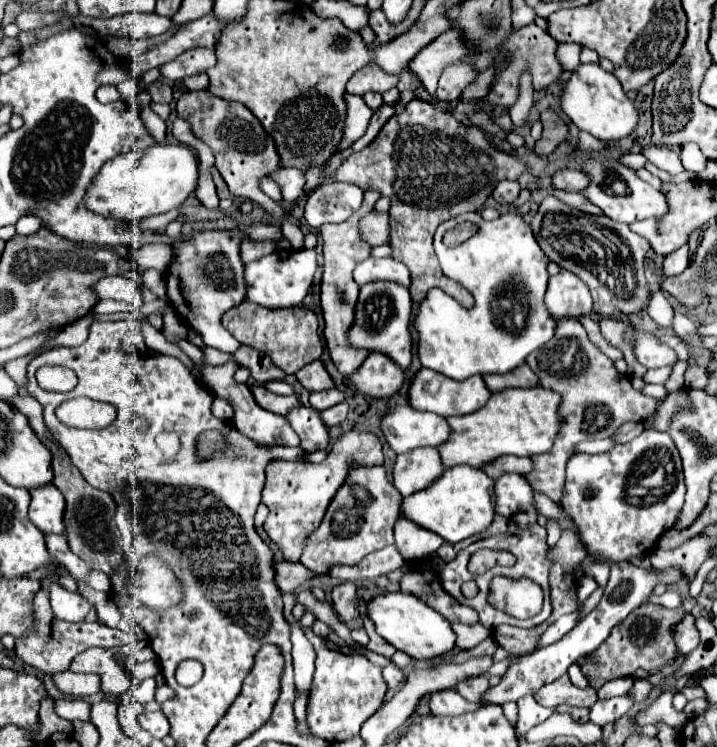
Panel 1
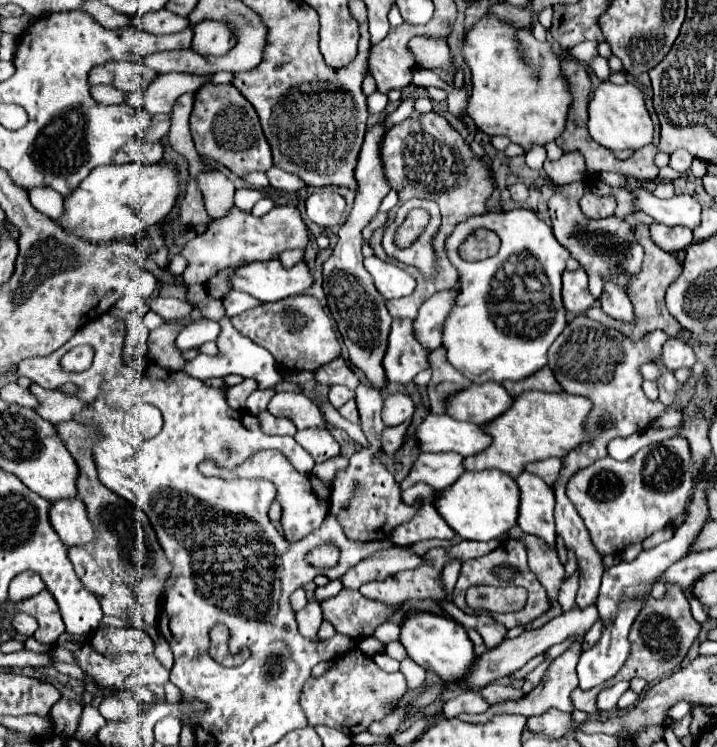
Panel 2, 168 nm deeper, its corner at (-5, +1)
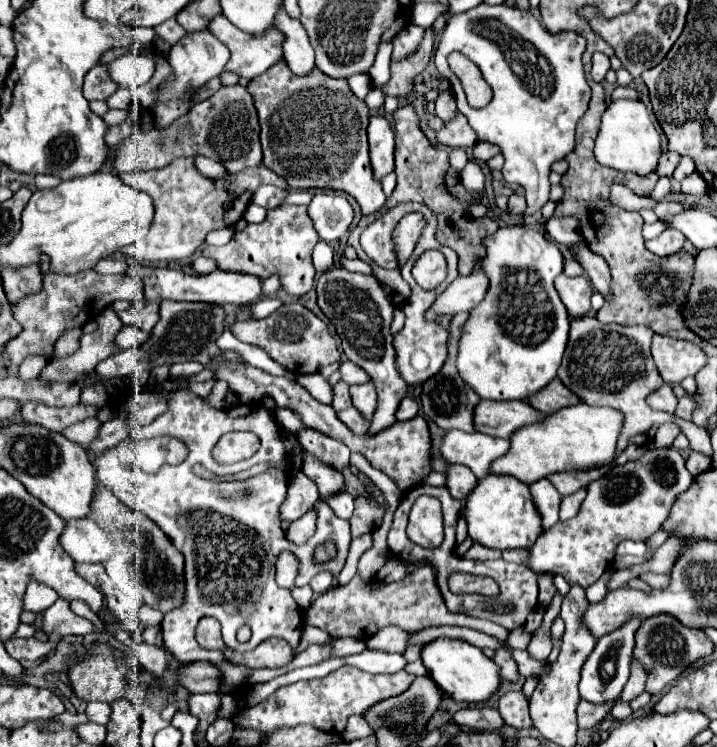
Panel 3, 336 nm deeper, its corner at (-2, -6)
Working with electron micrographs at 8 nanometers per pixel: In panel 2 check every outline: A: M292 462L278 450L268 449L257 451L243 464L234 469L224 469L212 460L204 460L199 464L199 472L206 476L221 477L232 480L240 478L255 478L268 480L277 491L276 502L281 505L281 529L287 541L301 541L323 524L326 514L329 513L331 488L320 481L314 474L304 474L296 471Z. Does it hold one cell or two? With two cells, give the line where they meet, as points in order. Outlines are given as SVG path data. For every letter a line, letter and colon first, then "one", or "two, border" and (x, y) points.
A: one

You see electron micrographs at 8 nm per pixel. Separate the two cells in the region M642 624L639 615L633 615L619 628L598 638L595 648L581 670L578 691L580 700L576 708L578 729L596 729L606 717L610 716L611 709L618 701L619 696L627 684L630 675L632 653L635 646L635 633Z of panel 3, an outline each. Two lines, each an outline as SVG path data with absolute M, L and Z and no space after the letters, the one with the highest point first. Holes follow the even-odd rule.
M633 615L619 628L598 638L595 648L591 651L591 655L587 657L587 661L581 670L578 691L580 699L600 704L605 701L618 701L619 696L627 684L630 675L632 653L635 646L635 633L642 624L639 615Z
M583 699L578 700L576 708L576 718L578 729L596 729L606 717L610 716L611 709L616 701L605 701L594 704Z

